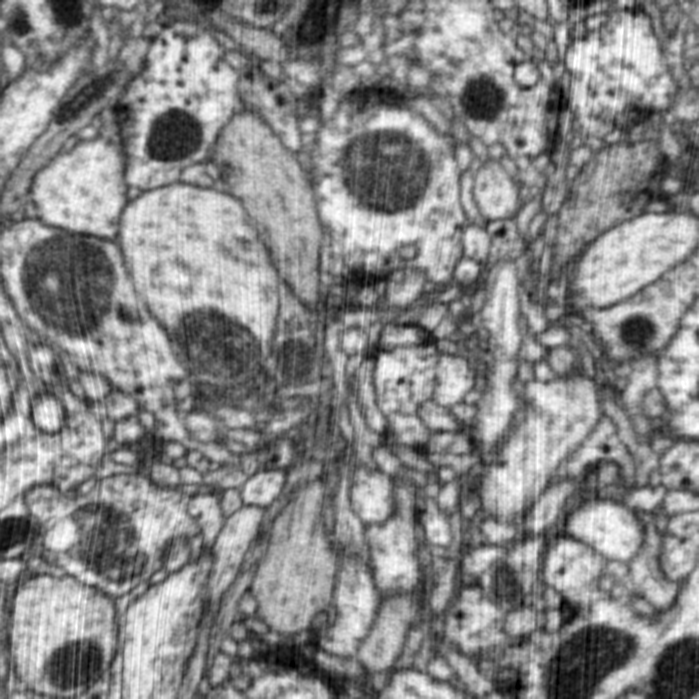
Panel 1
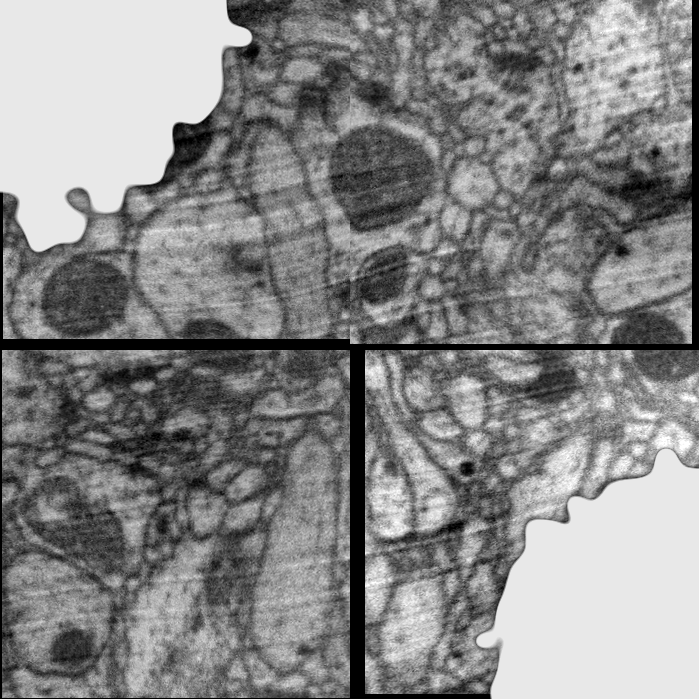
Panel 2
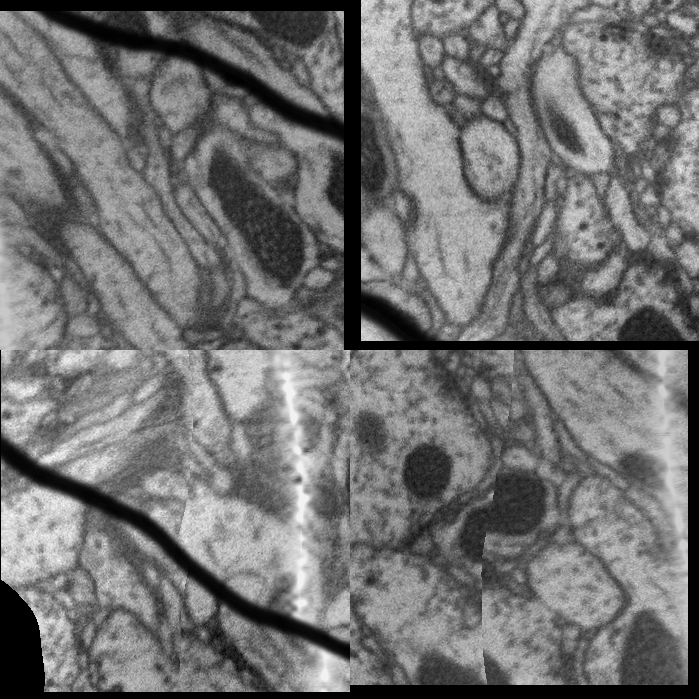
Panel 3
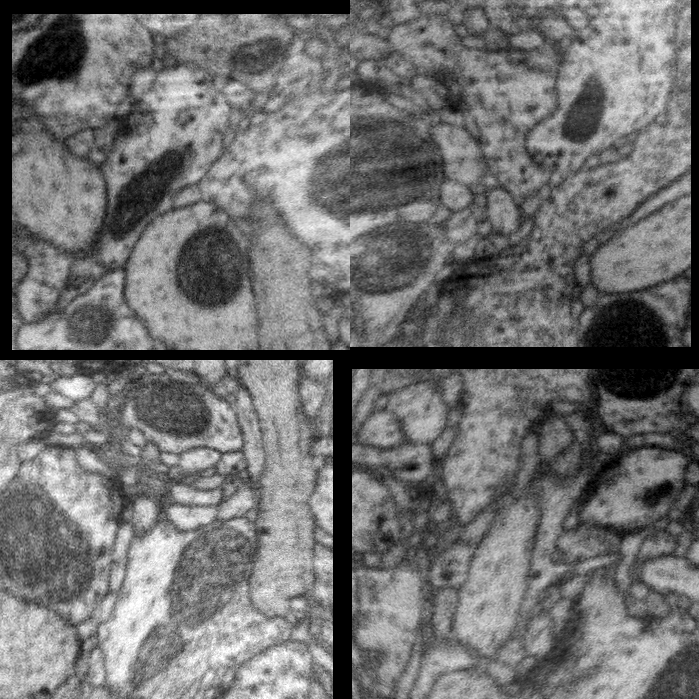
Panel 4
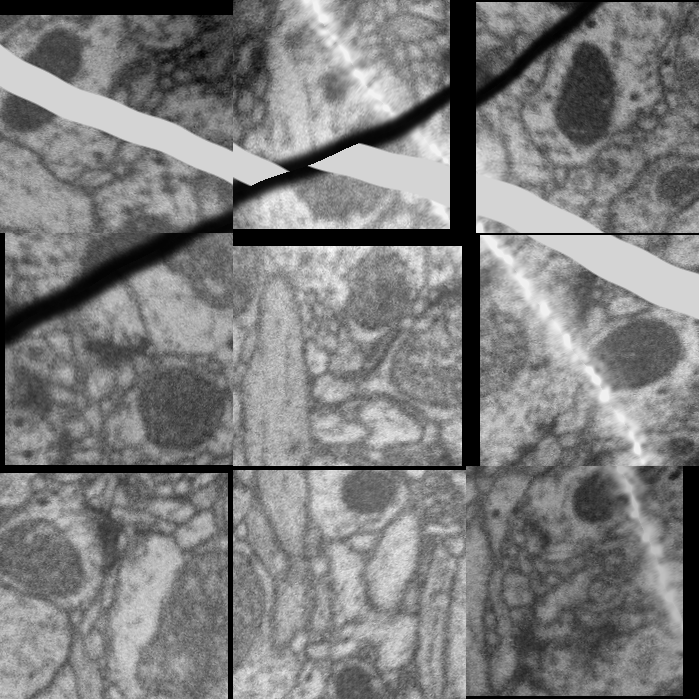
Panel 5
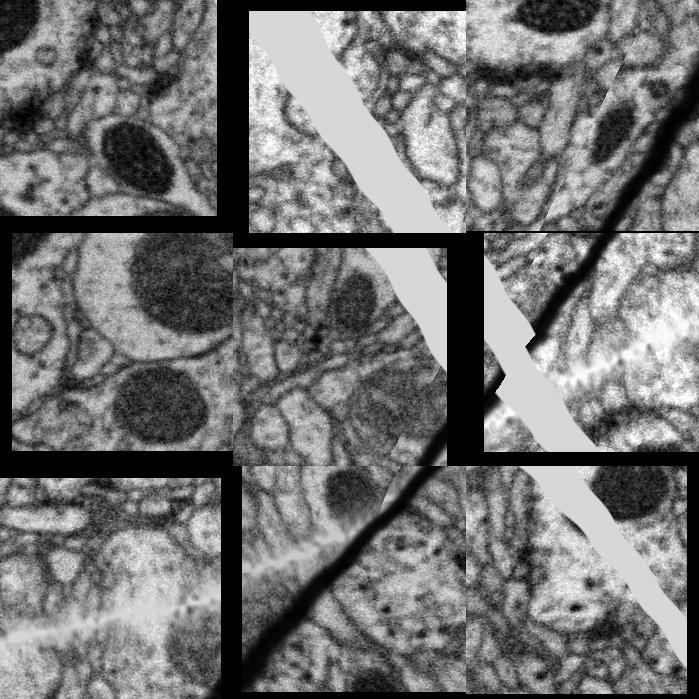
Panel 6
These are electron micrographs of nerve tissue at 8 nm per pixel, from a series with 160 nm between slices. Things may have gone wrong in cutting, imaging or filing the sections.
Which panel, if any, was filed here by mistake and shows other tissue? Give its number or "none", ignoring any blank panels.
3

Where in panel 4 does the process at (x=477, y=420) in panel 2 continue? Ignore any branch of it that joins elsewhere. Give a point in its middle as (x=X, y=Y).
(x=423, y=418)

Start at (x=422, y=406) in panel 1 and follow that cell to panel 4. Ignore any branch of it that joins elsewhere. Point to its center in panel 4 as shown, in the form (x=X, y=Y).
(x=379, y=428)

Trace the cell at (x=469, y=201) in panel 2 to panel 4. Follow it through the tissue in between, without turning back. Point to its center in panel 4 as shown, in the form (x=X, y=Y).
(x=464, y=161)

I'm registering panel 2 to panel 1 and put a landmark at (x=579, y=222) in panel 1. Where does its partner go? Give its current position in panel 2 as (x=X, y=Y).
(x=582, y=225)

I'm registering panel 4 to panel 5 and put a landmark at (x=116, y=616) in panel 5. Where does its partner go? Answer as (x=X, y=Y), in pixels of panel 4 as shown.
(x=113, y=610)

